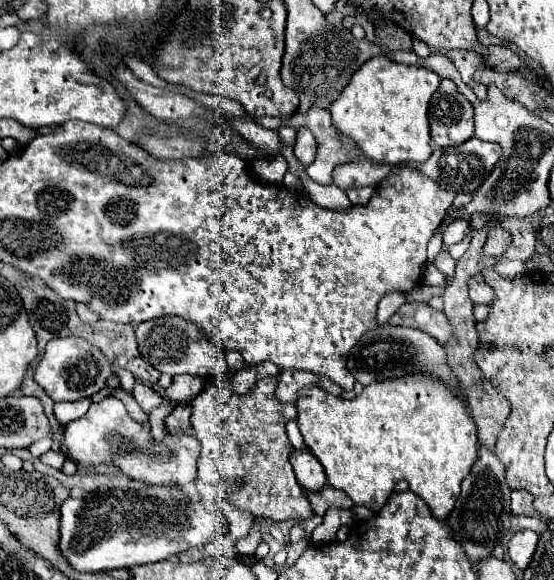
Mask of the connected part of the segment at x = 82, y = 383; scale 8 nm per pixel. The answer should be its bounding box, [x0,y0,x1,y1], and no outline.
[35,336,113,402]

